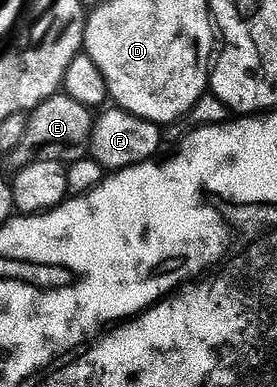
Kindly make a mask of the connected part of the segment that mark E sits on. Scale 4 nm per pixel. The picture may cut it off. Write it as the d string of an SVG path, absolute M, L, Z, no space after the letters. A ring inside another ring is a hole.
M61 92L47 98L37 110L31 111L28 131L18 149L19 165L28 166L37 161L37 158L71 164L89 157L94 127L92 114L89 107L78 104L78 100L74 100L69 94Z

